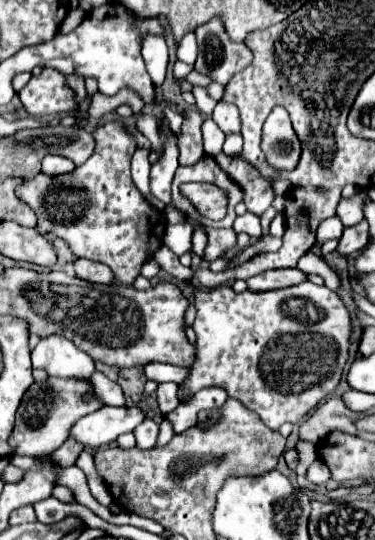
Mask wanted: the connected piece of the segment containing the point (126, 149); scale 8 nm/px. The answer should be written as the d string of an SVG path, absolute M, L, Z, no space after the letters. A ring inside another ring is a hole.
M109 122L97 128L93 136L97 142L95 152L81 166L77 166L69 174L59 174L59 178L49 178L47 174L39 172L35 178L23 180L21 186L17 186L17 198L29 204L29 208L37 214L39 234L59 236L61 240L65 240L65 244L71 248L71 252L77 258L89 258L89 260L107 264L113 270L117 282L131 286L135 278L141 274L141 266L161 248L167 220L163 212L155 210L143 198L143 194L137 194L137 188L133 186L129 164L131 164L131 156L137 150L137 146L131 134L127 134L127 130L121 124Z

